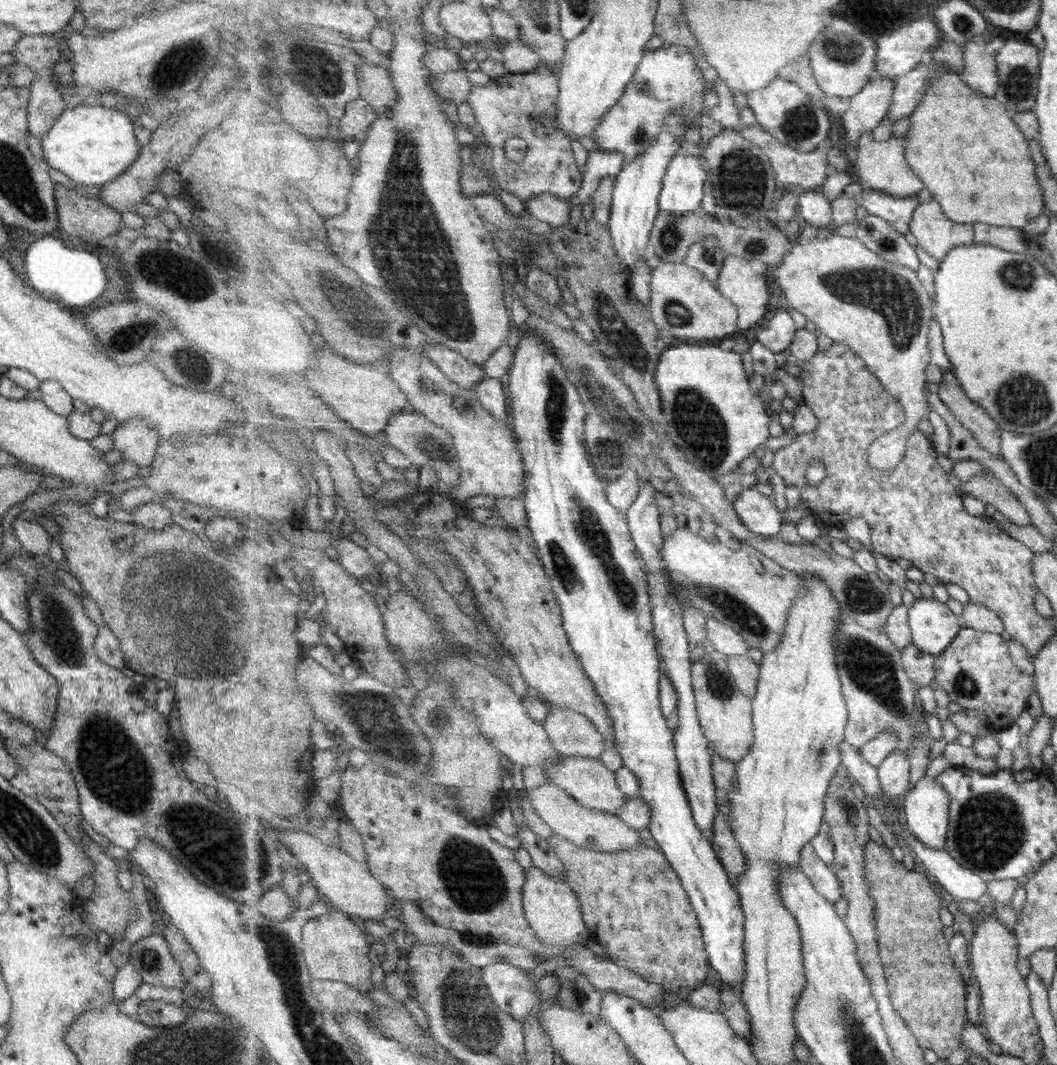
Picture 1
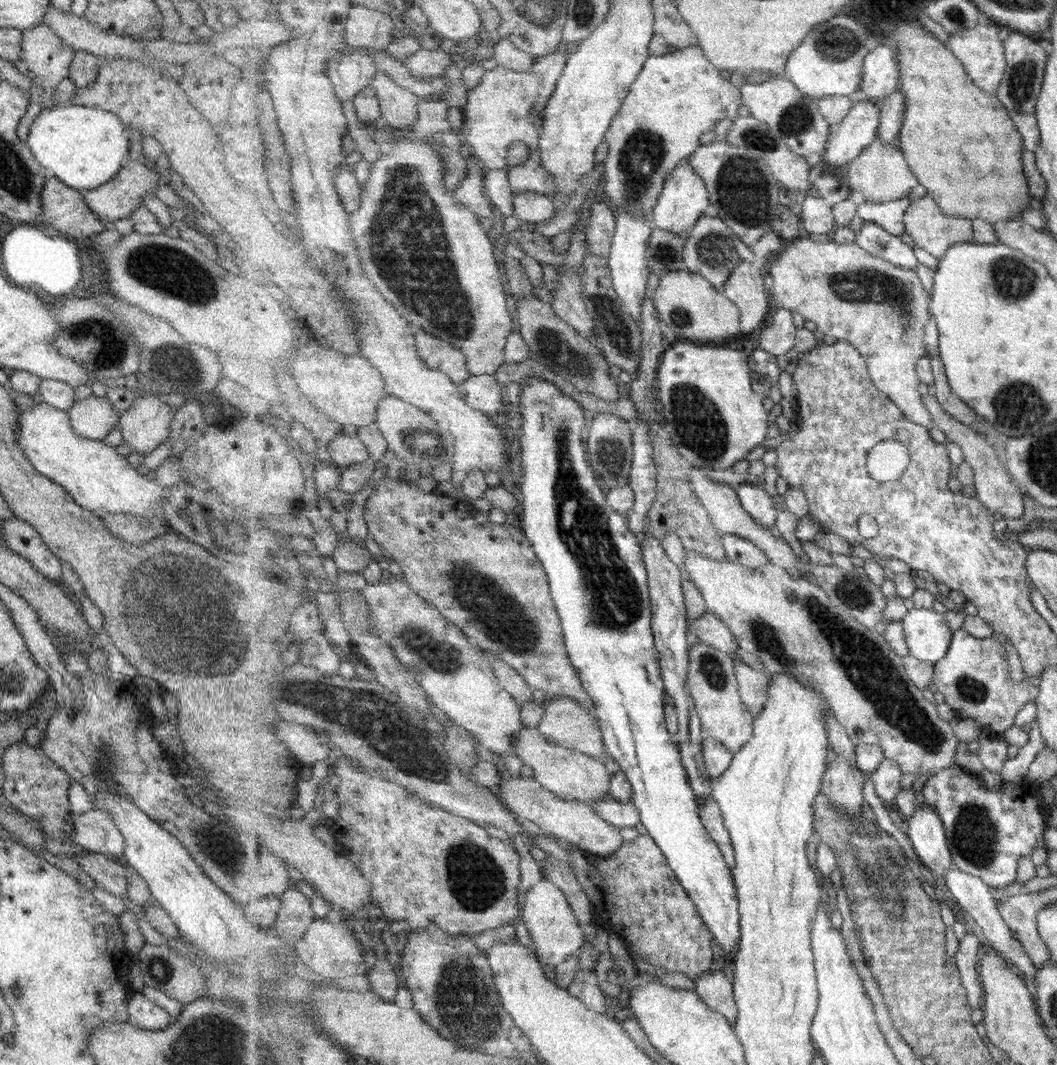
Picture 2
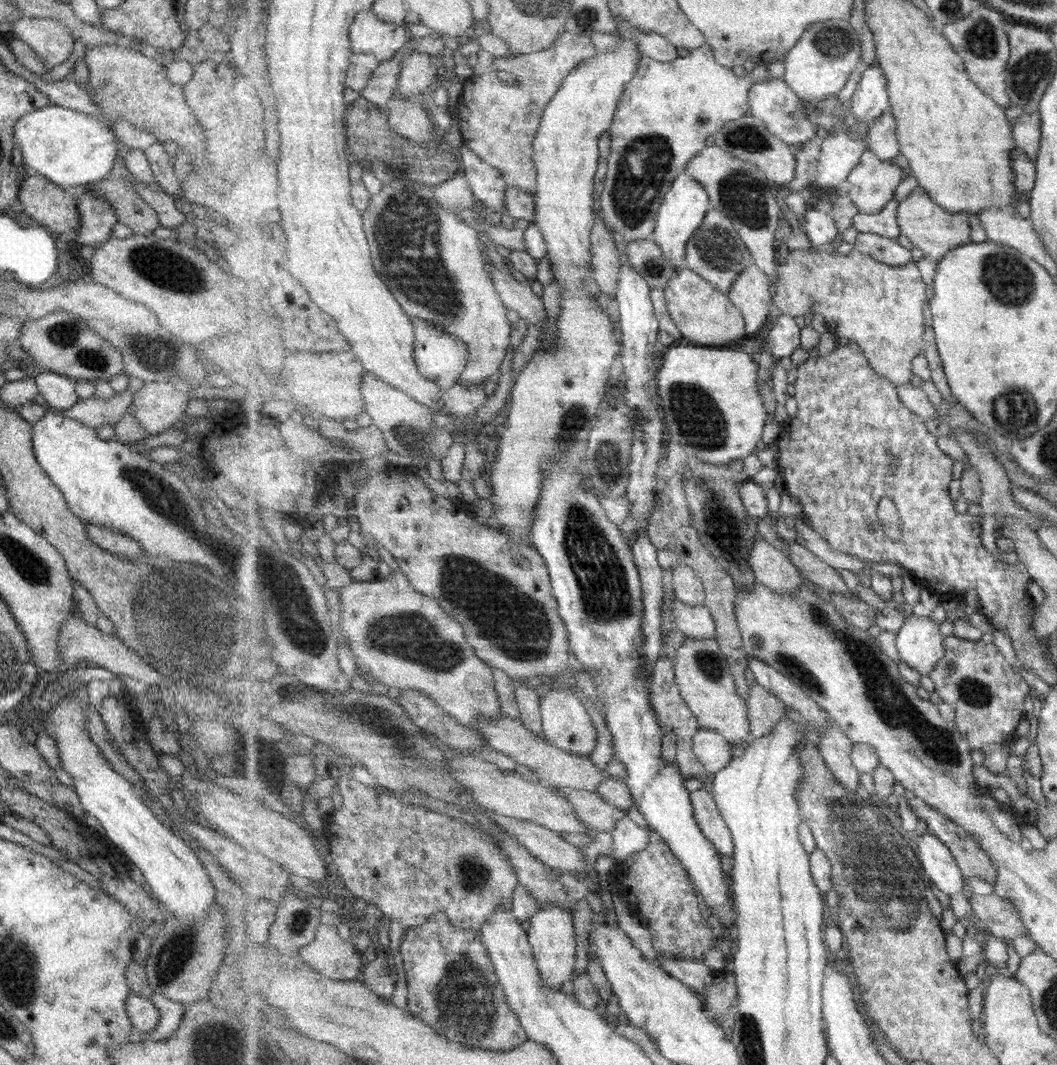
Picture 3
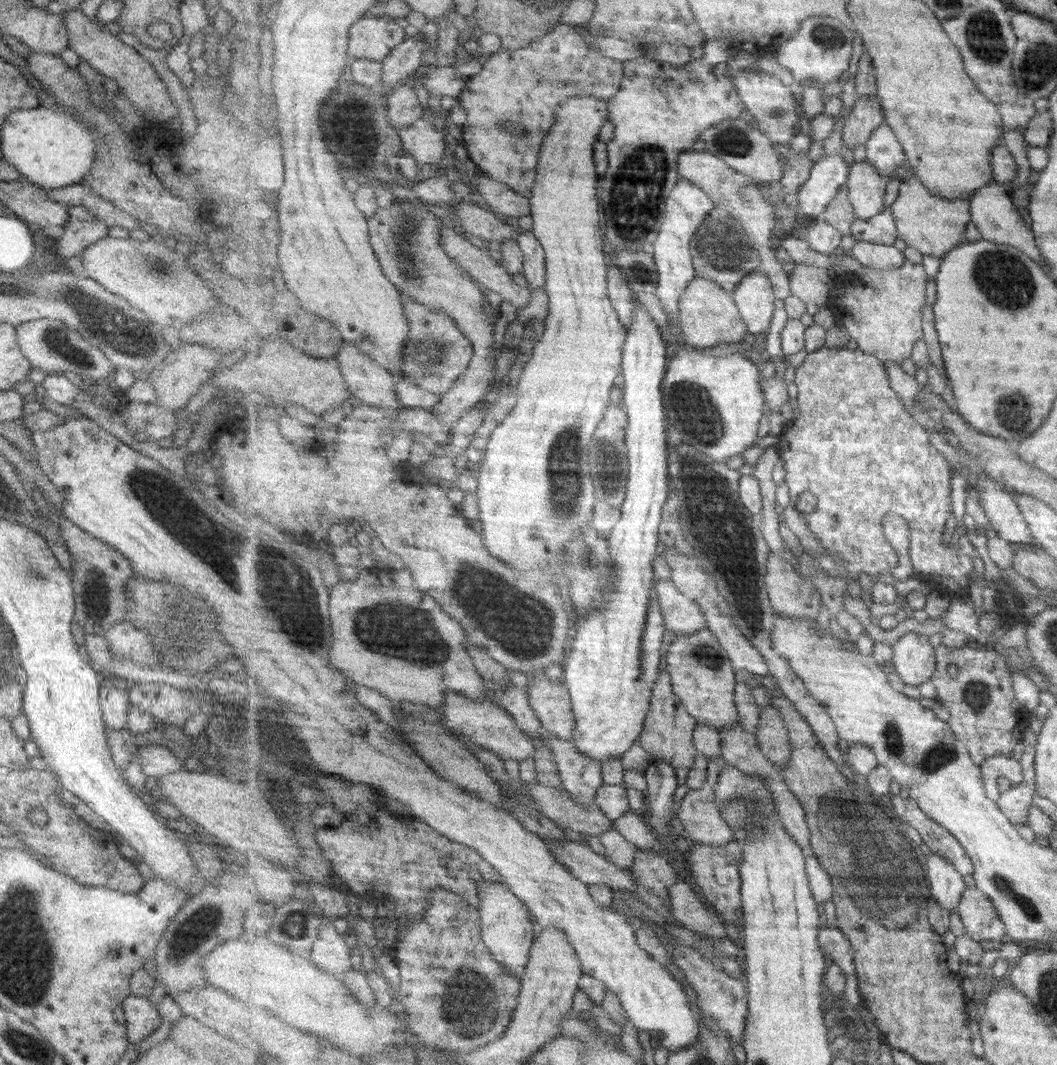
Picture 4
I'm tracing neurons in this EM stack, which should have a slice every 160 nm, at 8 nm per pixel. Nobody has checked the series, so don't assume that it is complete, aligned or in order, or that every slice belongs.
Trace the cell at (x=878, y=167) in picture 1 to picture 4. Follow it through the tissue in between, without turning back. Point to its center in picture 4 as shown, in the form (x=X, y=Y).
(x=869, y=191)

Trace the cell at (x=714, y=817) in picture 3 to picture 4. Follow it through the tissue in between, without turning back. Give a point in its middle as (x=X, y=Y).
(x=700, y=814)

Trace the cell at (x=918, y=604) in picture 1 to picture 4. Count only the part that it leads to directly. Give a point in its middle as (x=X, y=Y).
(x=916, y=661)

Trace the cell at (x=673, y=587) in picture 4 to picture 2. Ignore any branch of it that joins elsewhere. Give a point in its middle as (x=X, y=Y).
(x=710, y=630)

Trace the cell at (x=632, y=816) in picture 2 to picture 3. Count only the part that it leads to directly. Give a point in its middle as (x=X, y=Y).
(x=600, y=815)

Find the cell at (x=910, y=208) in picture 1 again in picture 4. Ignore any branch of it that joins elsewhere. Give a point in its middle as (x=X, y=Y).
(x=882, y=230)

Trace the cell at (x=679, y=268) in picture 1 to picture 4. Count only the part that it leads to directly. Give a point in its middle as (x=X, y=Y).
(x=710, y=316)

